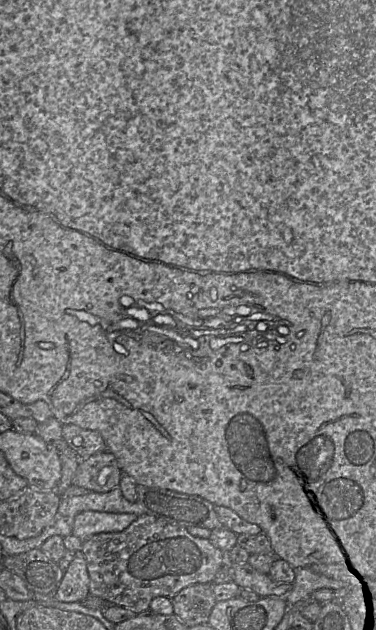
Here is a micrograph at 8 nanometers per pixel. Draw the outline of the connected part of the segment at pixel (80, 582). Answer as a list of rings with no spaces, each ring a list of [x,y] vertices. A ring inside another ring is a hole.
[[[66,550],[58,565],[62,573],[62,580],[58,584],[54,598],[60,602],[83,602],[90,595],[90,578],[82,551]]]

